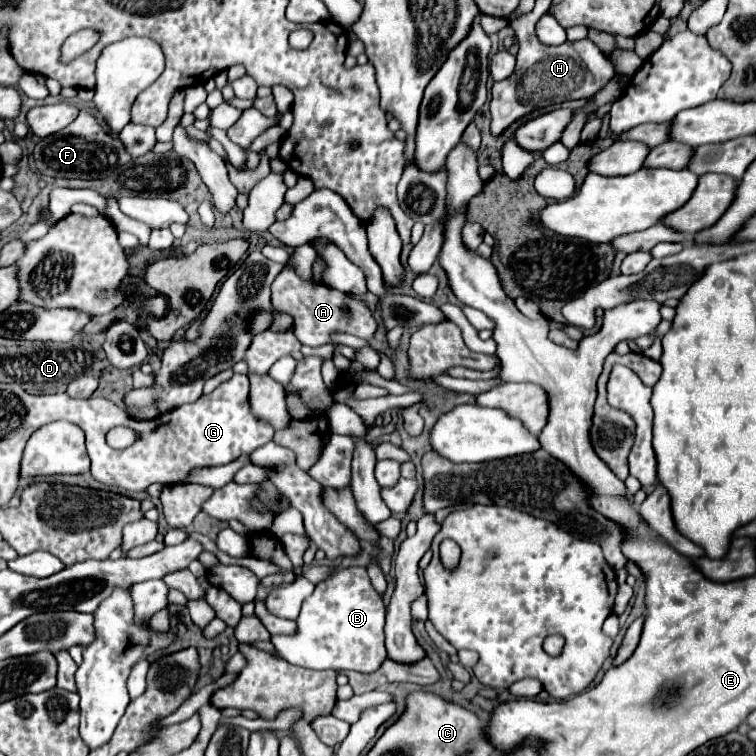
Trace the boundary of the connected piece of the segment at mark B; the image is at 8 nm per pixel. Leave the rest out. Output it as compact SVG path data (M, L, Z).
M349 567L321 581L313 595L305 599L297 619L297 633L273 635L271 643L279 657L305 669L373 673L387 659L383 625L385 605L365 575L365 567Z

